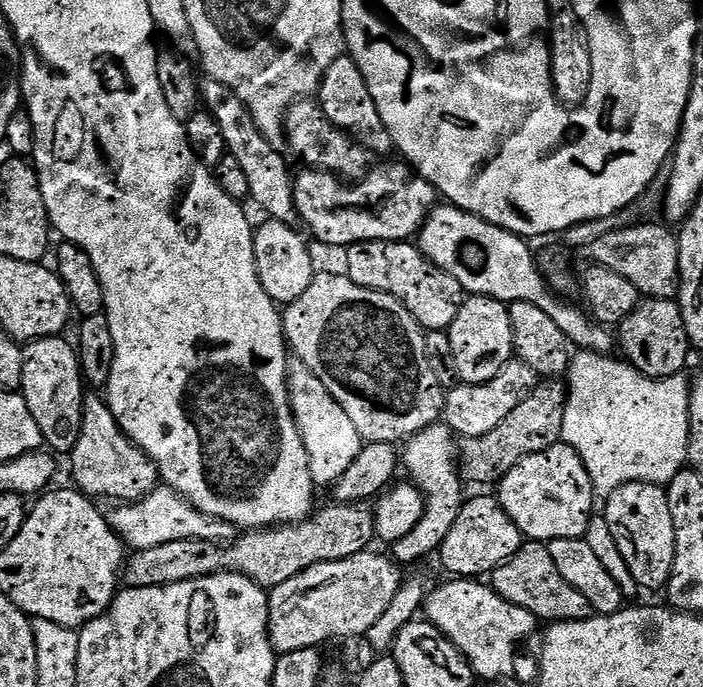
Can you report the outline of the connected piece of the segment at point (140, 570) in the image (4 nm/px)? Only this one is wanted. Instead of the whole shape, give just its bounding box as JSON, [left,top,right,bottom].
[122,503,376,590]

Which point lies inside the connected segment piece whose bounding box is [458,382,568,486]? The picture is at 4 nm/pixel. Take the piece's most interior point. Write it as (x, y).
(536, 424)

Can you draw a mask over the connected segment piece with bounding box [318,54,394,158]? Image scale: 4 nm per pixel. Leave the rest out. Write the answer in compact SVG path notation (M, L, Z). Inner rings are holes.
M339 56L326 70L320 83L318 103L331 124L338 126L338 130L345 132L358 146L372 153L373 157L393 155L390 130L386 130L386 122L382 122L382 114L378 114L378 106L374 106L370 86L366 86L366 78L362 78L362 70L358 70L358 62L354 62L352 56Z

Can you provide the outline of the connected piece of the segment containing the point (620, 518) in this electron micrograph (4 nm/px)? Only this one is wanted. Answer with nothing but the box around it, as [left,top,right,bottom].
[602,482,674,589]

